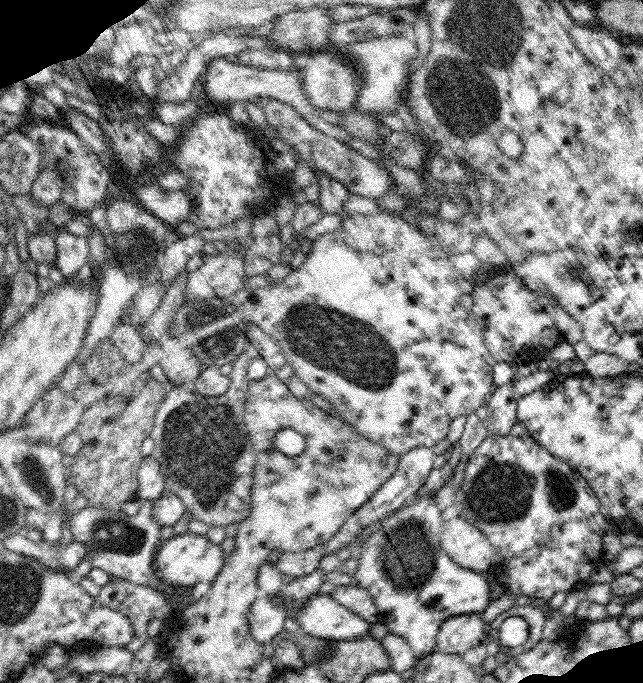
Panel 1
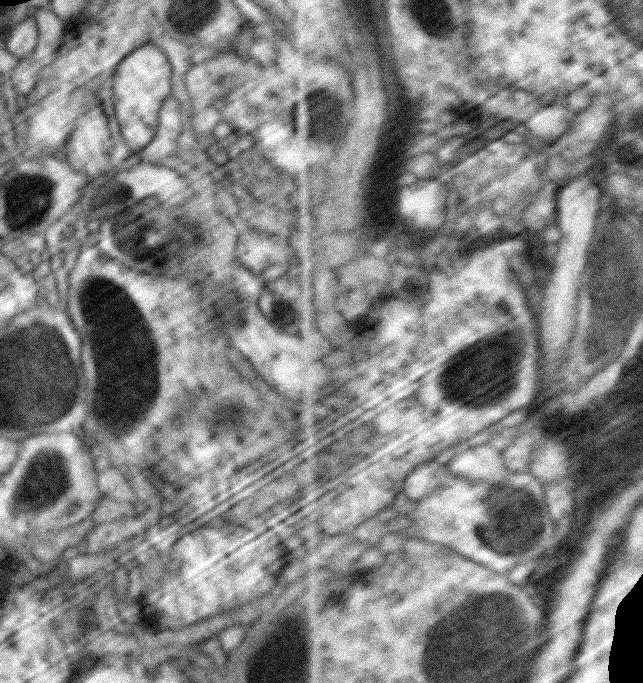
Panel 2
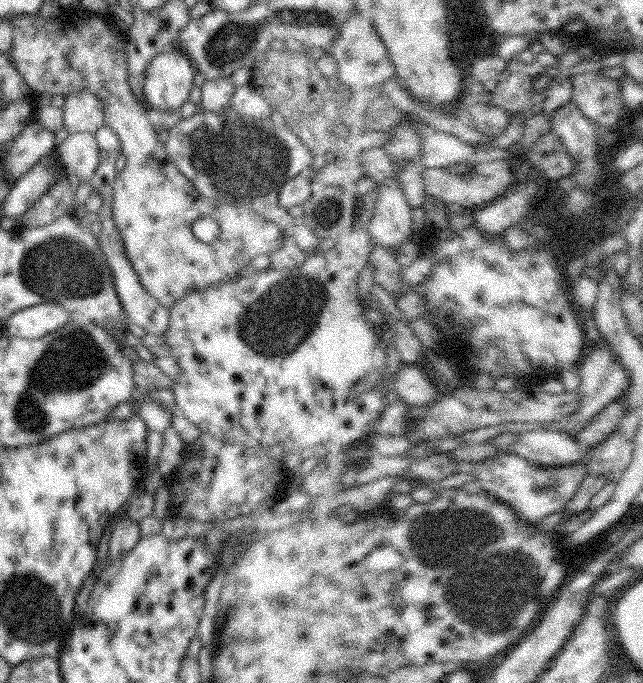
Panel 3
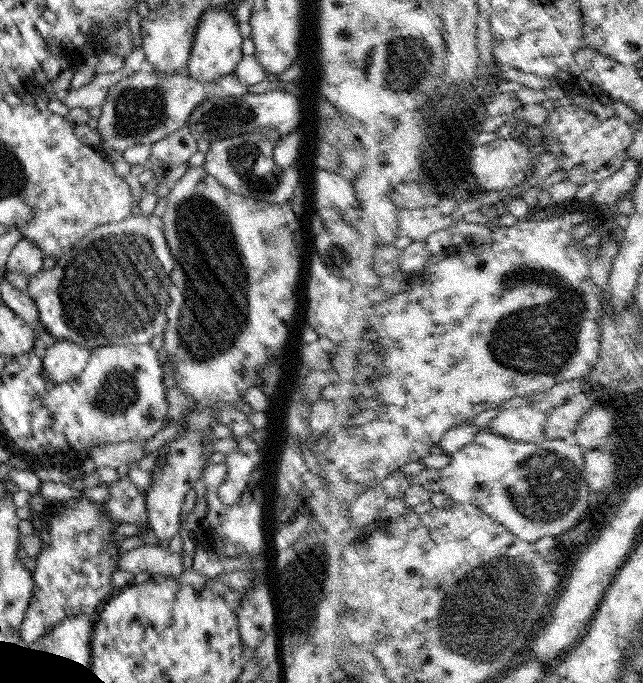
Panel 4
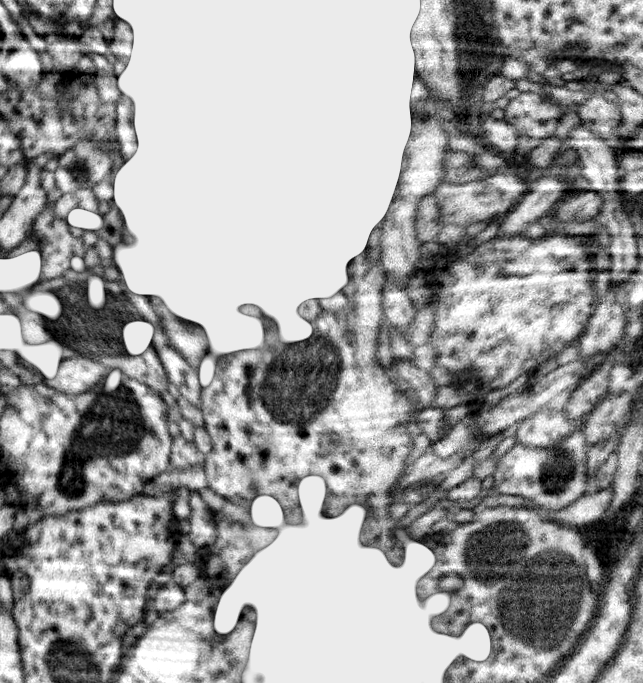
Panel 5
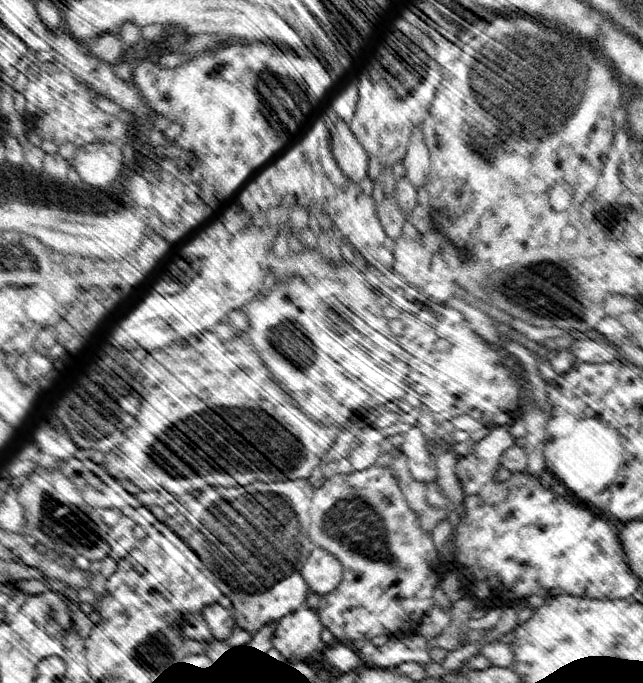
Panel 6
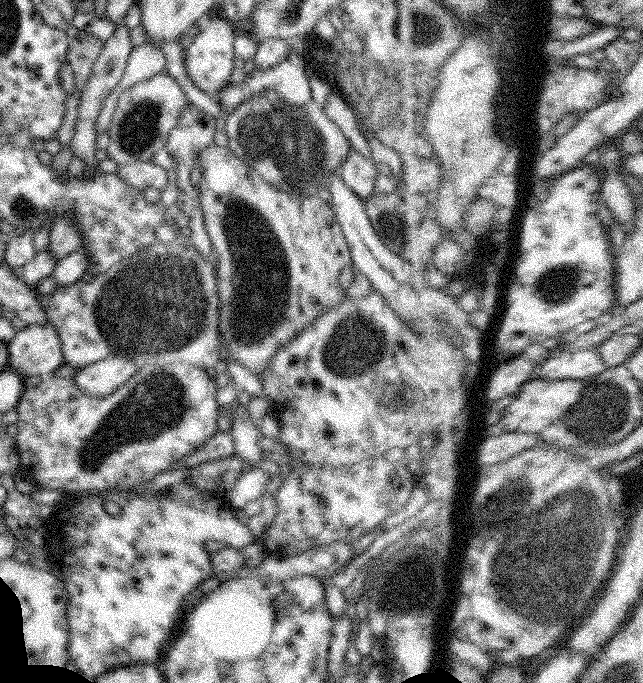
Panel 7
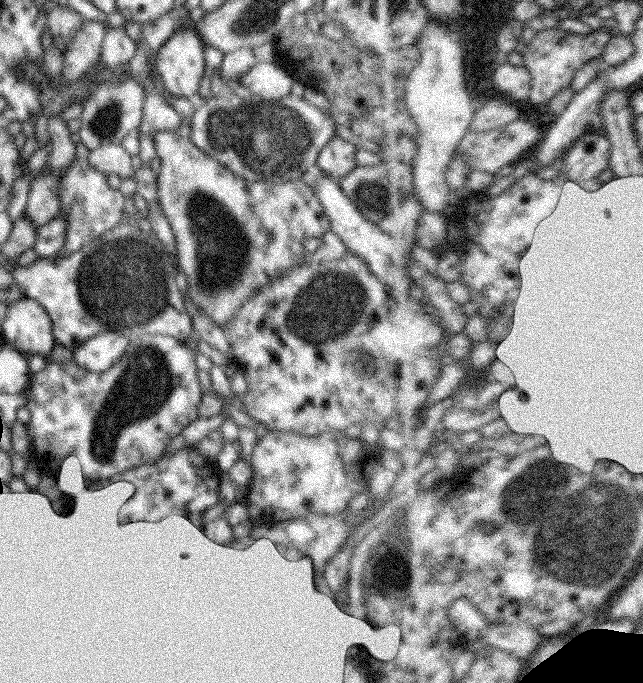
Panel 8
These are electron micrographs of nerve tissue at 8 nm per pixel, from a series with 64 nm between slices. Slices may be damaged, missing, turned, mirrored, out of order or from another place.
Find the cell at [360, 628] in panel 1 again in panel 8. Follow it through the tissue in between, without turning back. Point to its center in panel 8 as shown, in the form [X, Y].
[50, 239]

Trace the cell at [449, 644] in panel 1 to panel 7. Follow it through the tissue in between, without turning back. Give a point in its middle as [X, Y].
[34, 352]

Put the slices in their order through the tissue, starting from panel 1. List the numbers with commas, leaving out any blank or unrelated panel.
1, 3, 5, 8, 7, 6, 2, 4

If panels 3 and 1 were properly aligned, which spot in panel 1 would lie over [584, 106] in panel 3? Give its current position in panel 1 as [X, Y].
[33, 173]

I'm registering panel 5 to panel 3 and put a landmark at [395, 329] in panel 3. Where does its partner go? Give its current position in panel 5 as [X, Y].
[420, 381]

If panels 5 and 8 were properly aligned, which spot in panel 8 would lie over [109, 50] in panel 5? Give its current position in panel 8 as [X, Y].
[117, 6]

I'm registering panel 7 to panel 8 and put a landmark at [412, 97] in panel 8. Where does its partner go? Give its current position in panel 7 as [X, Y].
[434, 126]

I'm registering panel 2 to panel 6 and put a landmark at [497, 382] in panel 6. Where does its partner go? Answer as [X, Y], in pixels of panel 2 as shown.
[189, 613]

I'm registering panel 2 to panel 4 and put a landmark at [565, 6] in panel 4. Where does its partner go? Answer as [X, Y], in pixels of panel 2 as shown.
[461, 40]

